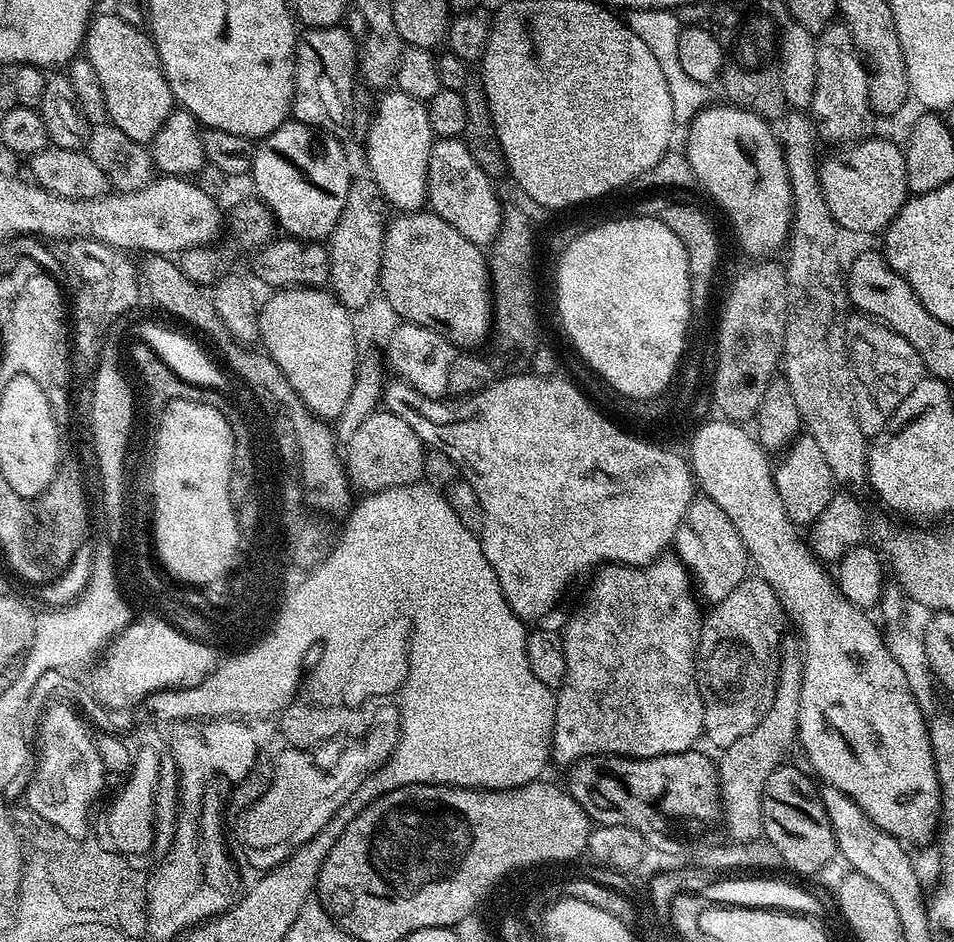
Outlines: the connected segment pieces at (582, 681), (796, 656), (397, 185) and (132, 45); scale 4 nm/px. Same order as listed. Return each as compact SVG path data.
M665 554L645 564L642 568L632 568L628 564L610 564L595 569L596 577L580 604L580 609L562 628L564 649L566 650L566 678L561 682L556 698L556 721L552 735L552 760L571 766L587 756L630 756L638 760L649 760L652 756L665 756L675 752L686 752L693 747L696 739L701 739L704 730L704 703L696 685L696 647L700 641L702 623L701 601L694 591L692 574L675 554Z
M785 639L782 644L782 655L780 657L780 673L776 676L776 693L772 699L770 710L738 742L730 742L730 746L723 749L718 756L718 771L720 774L720 806L722 809L722 824L728 827L728 832L736 842L752 842L761 835L763 826L763 786L766 778L774 773L774 770L785 763L784 755L791 750L792 744L797 743L798 737L798 710L800 709L800 691L802 690L802 670L804 662L802 659L802 649L795 639Z
M388 90L381 96L384 97L368 124L366 172L397 213L419 212L428 198L428 163L434 143L428 106L425 101L410 98L410 94L399 90Z
M115 14L97 15L88 25L82 52L90 66L94 66L94 74L98 74L110 124L134 142L147 145L162 130L162 122L166 122L174 107L174 97L151 35L143 28L130 26L130 22L122 22Z

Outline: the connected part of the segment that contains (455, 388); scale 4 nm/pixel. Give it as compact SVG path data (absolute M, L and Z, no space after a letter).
M504 208L504 221L487 249L486 259L492 289L492 331L483 350L453 355L448 392L461 398L481 392L507 376L521 375L531 365L538 347L536 292L532 289L532 224L522 209Z

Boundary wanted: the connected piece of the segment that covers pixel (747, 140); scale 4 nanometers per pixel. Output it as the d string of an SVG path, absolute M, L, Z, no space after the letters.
M731 102L724 104L709 103L687 125L688 148L686 155L694 170L697 181L724 207L726 215L736 227L736 236L740 244L752 258L772 258L776 251L785 247L792 227L792 187L786 162L784 148L780 145L779 135L773 125L745 108L737 108Z

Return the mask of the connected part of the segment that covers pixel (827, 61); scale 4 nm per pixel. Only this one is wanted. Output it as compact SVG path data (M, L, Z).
M833 22L816 36L818 78L810 115L819 139L832 146L848 146L873 135L874 113L868 98L868 69L856 51L850 30L842 22Z

